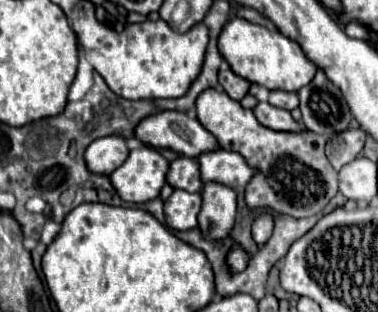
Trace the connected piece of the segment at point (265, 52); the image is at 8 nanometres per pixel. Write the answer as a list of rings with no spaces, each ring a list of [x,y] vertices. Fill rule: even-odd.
[[[233,17],[223,25],[217,45],[219,53],[231,65],[233,73],[271,91],[297,91],[303,85],[309,85],[317,71],[317,67],[301,53],[301,47],[295,41],[289,41],[289,37],[281,35],[279,31],[269,31],[267,27],[249,23],[241,17]]]

